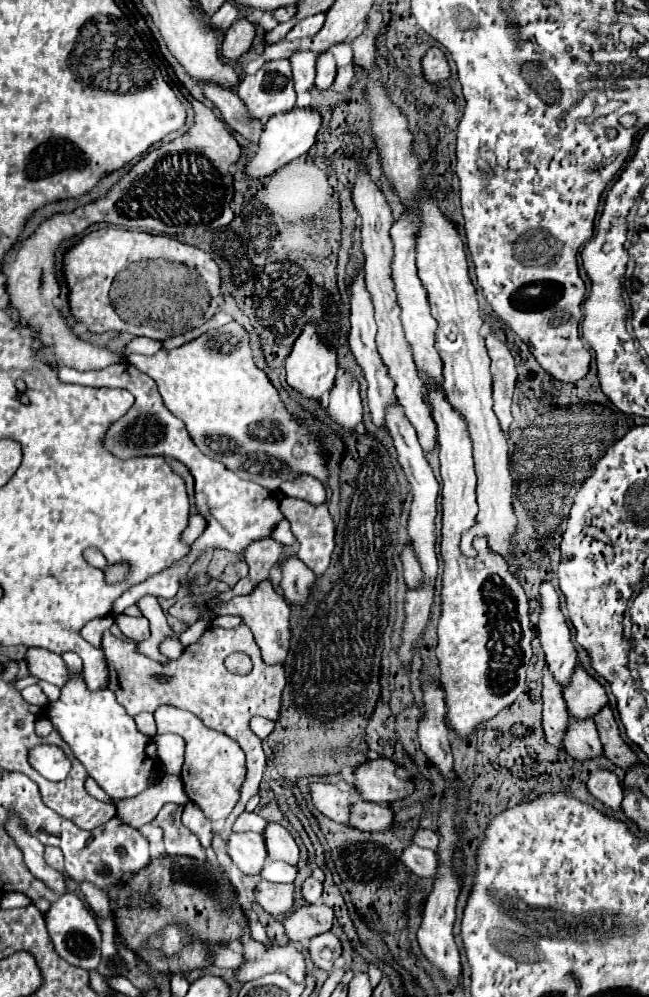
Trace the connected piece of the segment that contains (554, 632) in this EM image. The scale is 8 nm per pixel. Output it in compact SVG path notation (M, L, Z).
M551 583L541 585L539 633L551 675L561 687L567 687L573 669L577 667L577 651L571 643L571 633L565 623L565 615L559 609L559 597Z

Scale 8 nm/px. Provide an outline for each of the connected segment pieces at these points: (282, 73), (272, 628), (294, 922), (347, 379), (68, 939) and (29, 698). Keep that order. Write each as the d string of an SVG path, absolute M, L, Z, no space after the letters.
M289 59L267 61L257 69L257 73L245 75L239 83L237 93L255 117L273 117L295 105L293 75L289 65Z
M271 581L259 583L255 587L255 591L251 595L245 597L233 597L227 605L221 605L219 609L211 609L207 607L215 617L221 615L239 615L245 625L253 631L255 641L261 649L263 661L267 665L283 665L289 653L289 639L291 639L291 627L289 627L289 615L291 615L291 607L289 603L275 591L275 587L271 585Z
M305 905L283 921L293 943L305 943L315 935L327 933L333 925L333 911L327 905Z
M339 371L329 393L329 415L341 427L355 429L363 417L359 381L349 371Z
M65 893L51 905L47 913L47 931L57 949L57 953L71 965L81 969L97 969L101 961L101 931L97 927L95 915L87 909L87 905L73 893Z
M29 685L29 687L25 687L25 689L21 691L21 695L23 695L23 699L25 699L27 703L31 703L31 705L41 705L41 707L49 705L49 699L47 699L45 693L39 689L39 685Z

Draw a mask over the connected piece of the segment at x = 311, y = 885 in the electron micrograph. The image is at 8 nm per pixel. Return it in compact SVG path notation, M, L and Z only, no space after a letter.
M309 877L305 883L303 883L303 899L307 903L317 903L321 899L321 893L323 893L323 883L317 881L315 877Z

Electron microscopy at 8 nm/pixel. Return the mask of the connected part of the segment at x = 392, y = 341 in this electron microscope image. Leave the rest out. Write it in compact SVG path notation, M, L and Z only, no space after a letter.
M361 171L357 175L357 181L353 185L353 203L359 211L361 217L361 249L365 255L365 283L369 287L369 293L373 297L373 305L375 305L375 321L377 321L377 349L379 355L383 359L383 363L389 369L391 379L395 381L395 395L399 399L399 403L405 409L407 419L411 421L411 425L415 427L417 435L419 435L419 443L423 447L425 453L433 451L437 445L437 429L433 417L431 417L431 409L423 399L423 383L417 375L417 365L413 361L413 353L411 353L411 345L405 339L403 333L403 325L399 319L399 305L397 305L397 293L395 293L395 285L391 279L391 263L393 263L393 241L389 235L389 229L393 225L393 217L391 217L391 209L383 197L383 193L377 189L377 185L367 177L365 171Z

